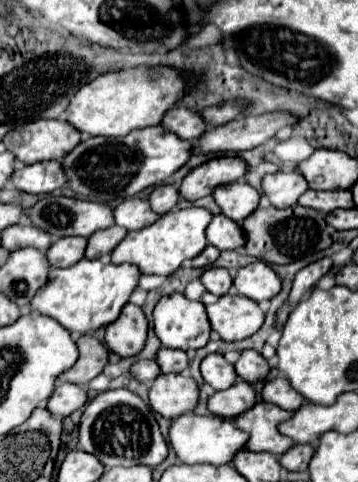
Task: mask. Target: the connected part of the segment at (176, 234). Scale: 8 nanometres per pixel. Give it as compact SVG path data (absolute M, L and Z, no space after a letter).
M186 208L186 210L170 210L162 214L154 224L128 232L126 238L112 250L110 260L114 264L134 264L142 274L158 274L158 276L170 276L174 274L180 264L188 258L194 258L200 254L206 246L204 230L210 224L212 214L206 208Z

